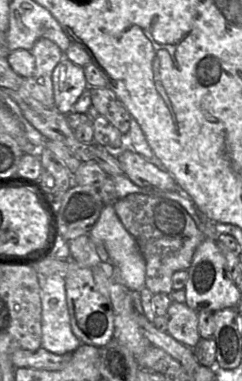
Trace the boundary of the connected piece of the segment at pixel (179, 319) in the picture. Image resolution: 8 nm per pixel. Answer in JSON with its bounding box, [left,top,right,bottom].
[167,301,201,348]

